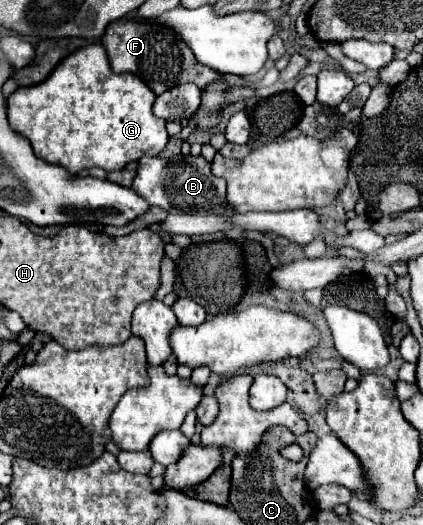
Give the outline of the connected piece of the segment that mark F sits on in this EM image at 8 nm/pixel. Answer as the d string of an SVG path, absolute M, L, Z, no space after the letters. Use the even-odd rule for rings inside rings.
M124 16L106 28L100 42L108 54L114 72L132 72L140 76L156 96L176 84L194 82L198 88L204 88L210 82L220 80L220 76L212 68L200 64L194 58L194 52L184 44L184 40L180 38L180 34L176 34L176 30L160 22Z

